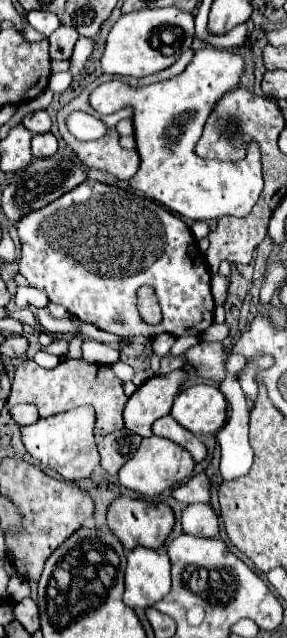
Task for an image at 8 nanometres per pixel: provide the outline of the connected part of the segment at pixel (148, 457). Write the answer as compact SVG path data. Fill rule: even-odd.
M150 436L144 438L138 452L132 456L132 460L128 460L120 472L118 472L118 482L124 488L130 488L138 494L142 494L144 498L154 498L160 492L172 488L174 484L182 482L184 478L188 478L194 470L194 460L188 452L182 452L182 448L166 438L160 436Z

